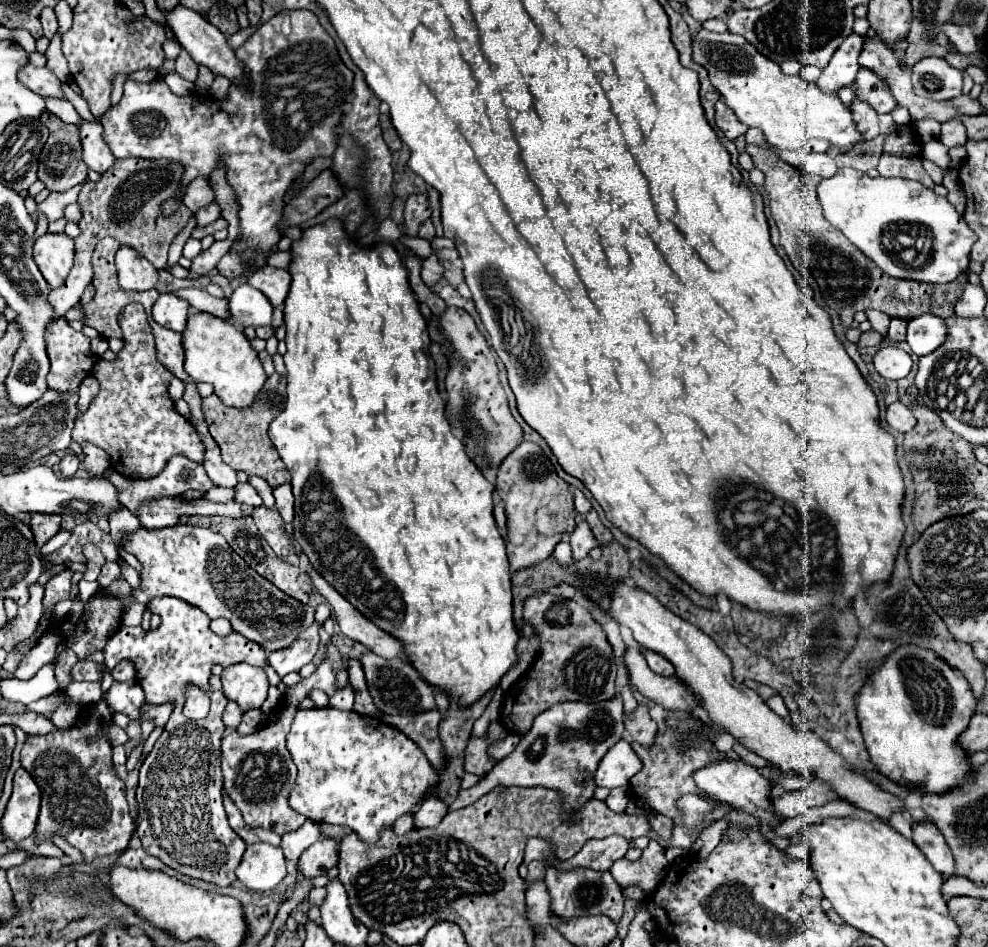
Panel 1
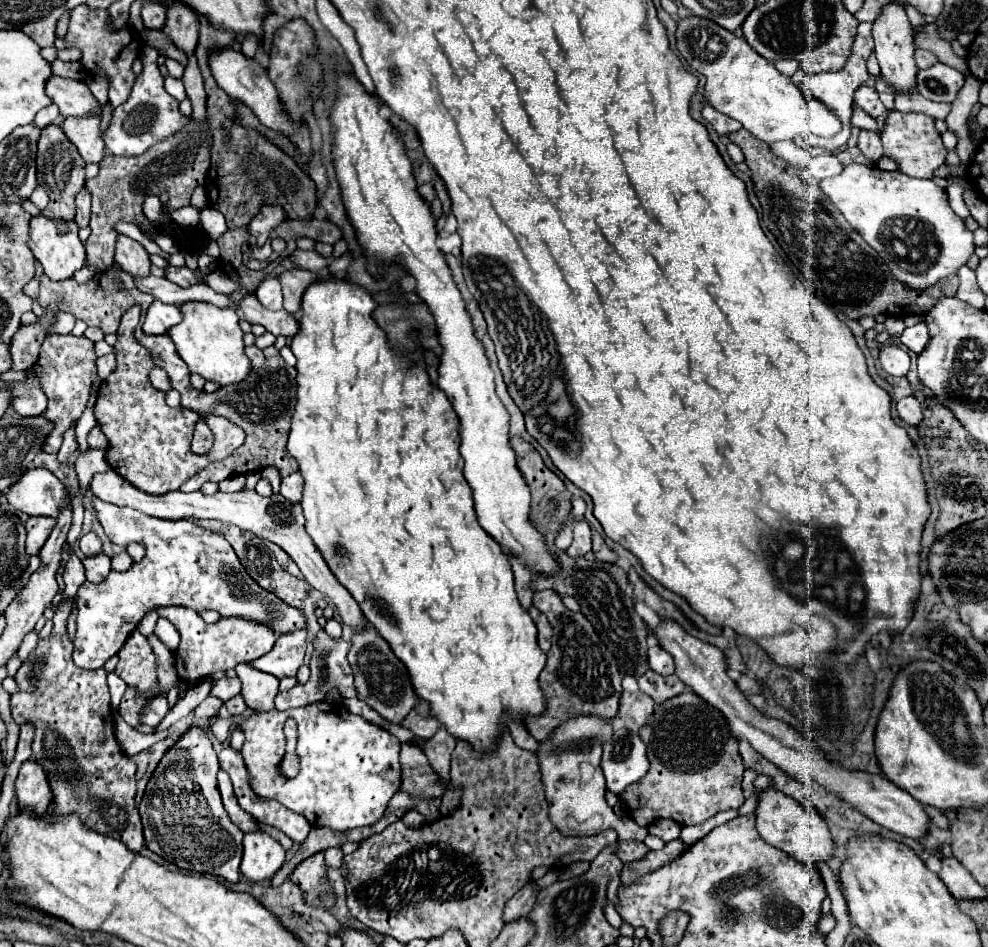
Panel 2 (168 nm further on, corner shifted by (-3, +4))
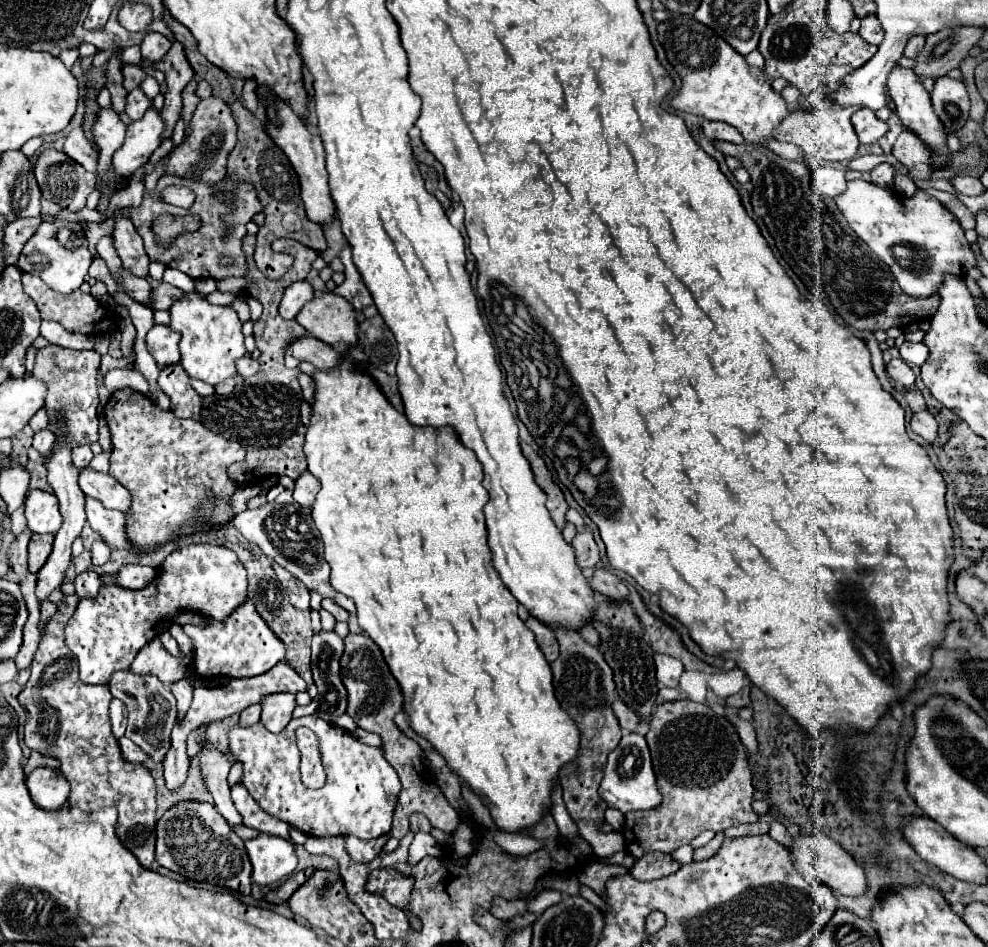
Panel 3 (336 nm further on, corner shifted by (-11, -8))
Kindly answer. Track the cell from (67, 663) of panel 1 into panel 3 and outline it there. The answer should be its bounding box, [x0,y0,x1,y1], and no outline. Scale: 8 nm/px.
[91,540,109,562]

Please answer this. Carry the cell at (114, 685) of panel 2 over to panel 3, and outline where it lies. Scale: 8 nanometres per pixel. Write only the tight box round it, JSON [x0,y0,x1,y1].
[109,700,125,738]

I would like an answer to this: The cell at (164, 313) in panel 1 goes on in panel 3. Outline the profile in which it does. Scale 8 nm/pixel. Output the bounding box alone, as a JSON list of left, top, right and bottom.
[145,326,179,368]

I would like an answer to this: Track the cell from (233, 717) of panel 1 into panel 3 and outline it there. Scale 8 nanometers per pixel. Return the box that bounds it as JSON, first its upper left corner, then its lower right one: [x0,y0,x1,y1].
[239,704,261,726]

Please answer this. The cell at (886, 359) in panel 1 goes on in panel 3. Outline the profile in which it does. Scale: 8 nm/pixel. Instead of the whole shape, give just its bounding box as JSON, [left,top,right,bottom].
[887,358,915,386]

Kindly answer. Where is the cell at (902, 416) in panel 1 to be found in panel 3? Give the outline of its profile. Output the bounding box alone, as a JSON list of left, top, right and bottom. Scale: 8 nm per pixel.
[911,412,937,444]

